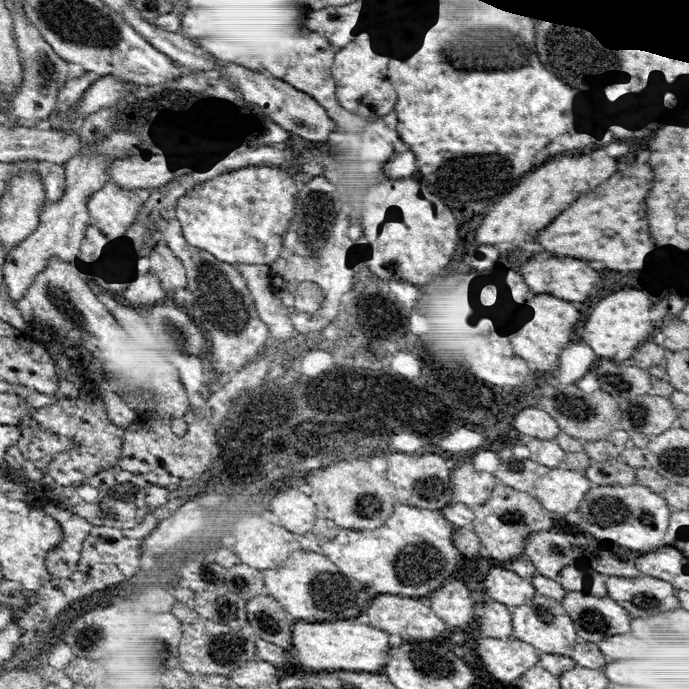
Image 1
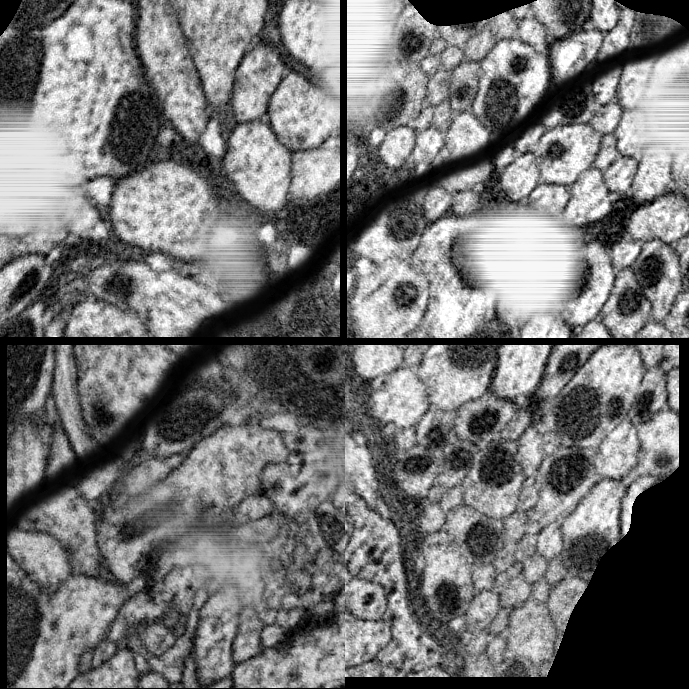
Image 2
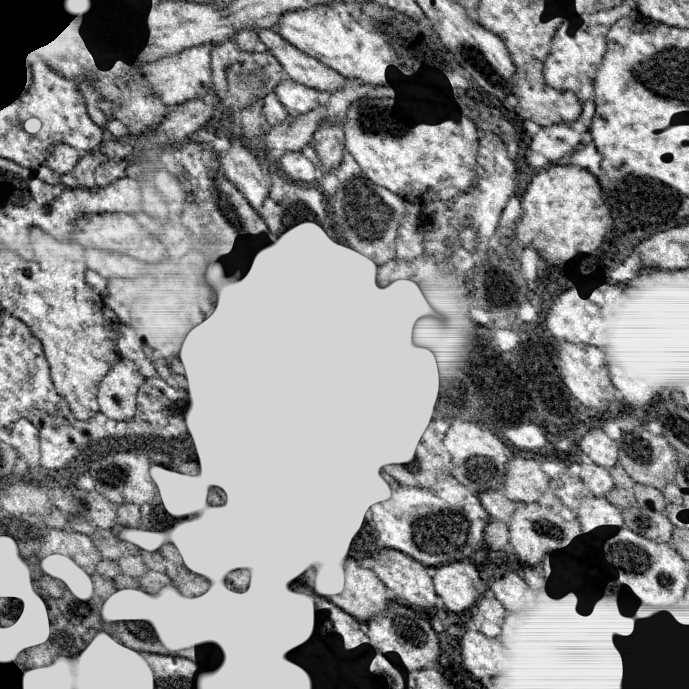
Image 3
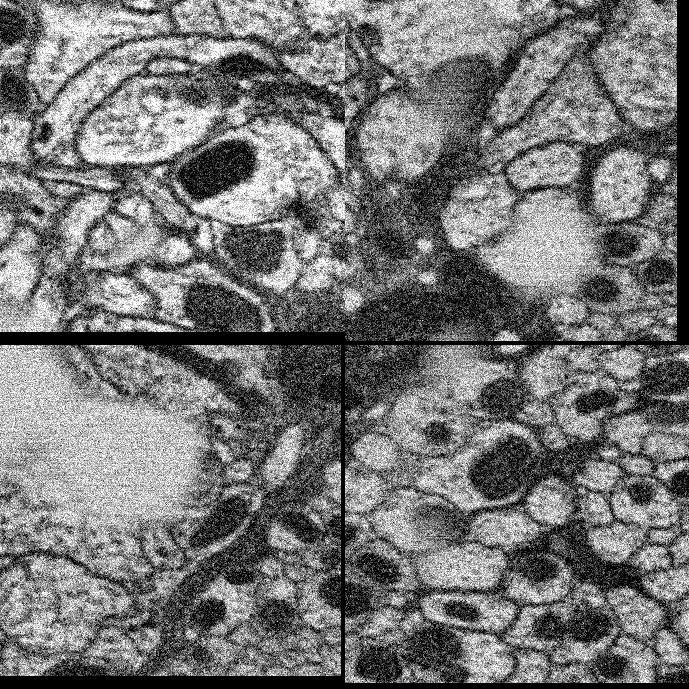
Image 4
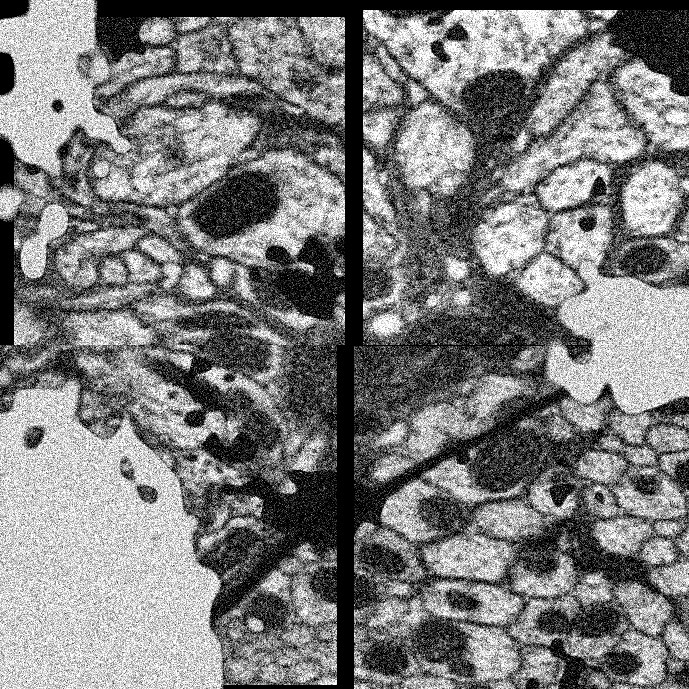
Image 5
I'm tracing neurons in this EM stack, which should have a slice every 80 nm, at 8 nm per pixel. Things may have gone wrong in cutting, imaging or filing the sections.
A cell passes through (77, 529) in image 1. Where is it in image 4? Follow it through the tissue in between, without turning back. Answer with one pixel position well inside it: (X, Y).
(158, 547)

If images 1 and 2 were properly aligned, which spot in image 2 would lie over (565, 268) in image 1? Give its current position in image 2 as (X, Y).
(247, 71)

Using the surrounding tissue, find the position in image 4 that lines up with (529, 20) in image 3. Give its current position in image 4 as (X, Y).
(266, 3)

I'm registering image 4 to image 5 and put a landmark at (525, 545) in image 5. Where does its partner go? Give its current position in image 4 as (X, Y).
(519, 553)

